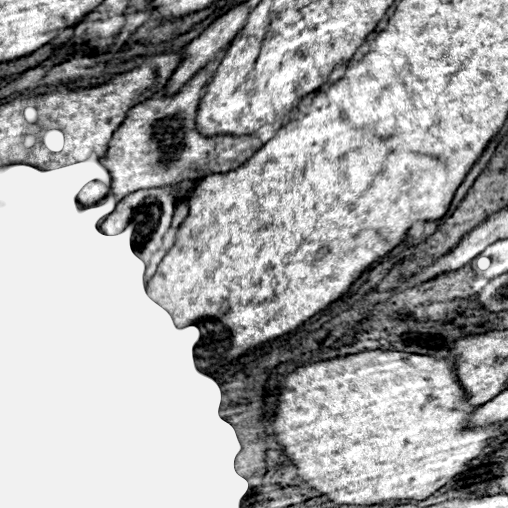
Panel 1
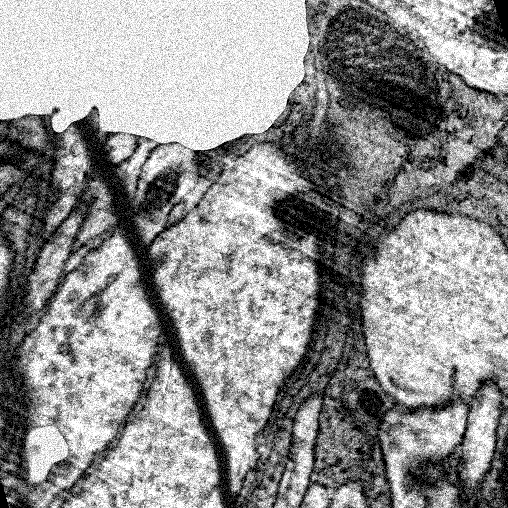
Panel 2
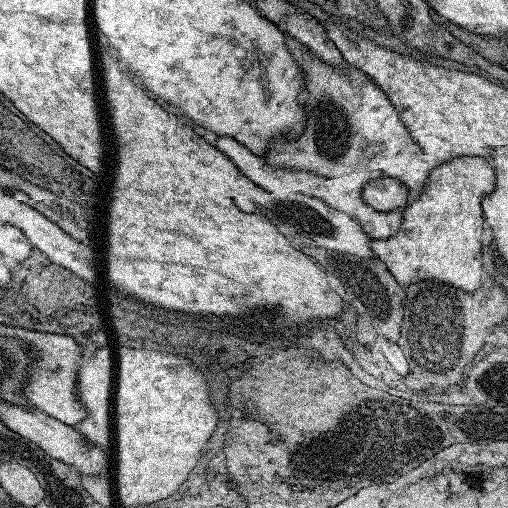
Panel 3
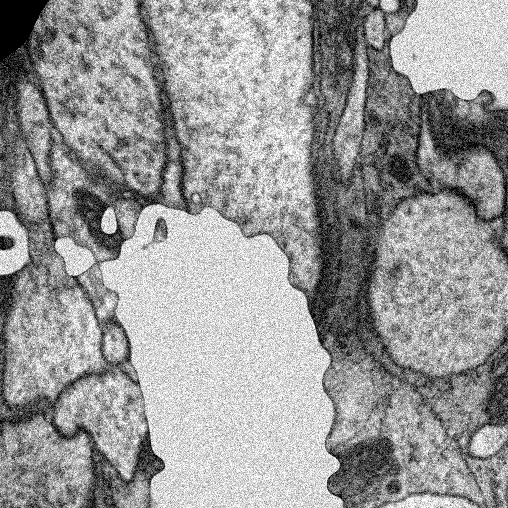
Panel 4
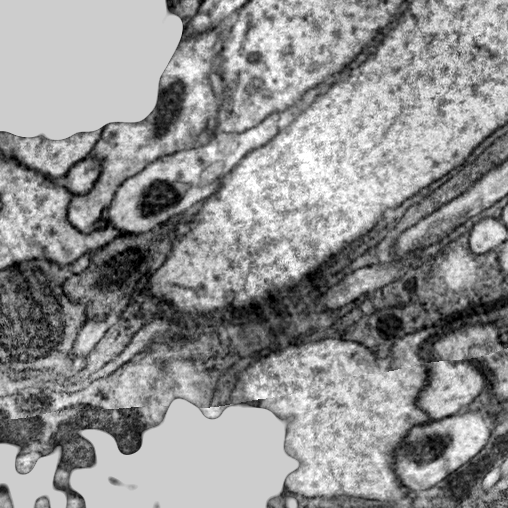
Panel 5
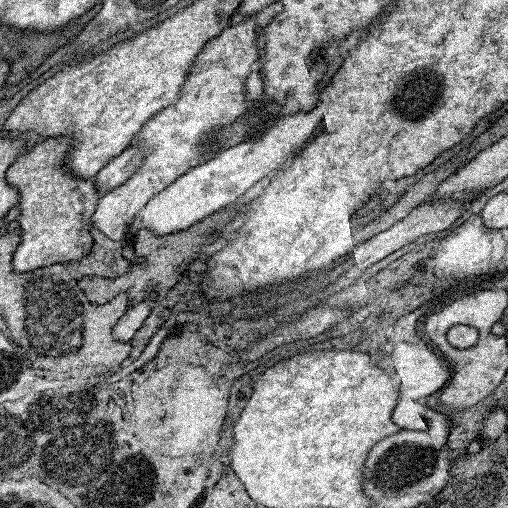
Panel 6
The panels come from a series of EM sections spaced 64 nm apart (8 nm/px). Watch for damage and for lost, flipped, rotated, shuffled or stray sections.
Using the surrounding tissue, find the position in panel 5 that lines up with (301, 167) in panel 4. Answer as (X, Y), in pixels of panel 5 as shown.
(329, 254)

